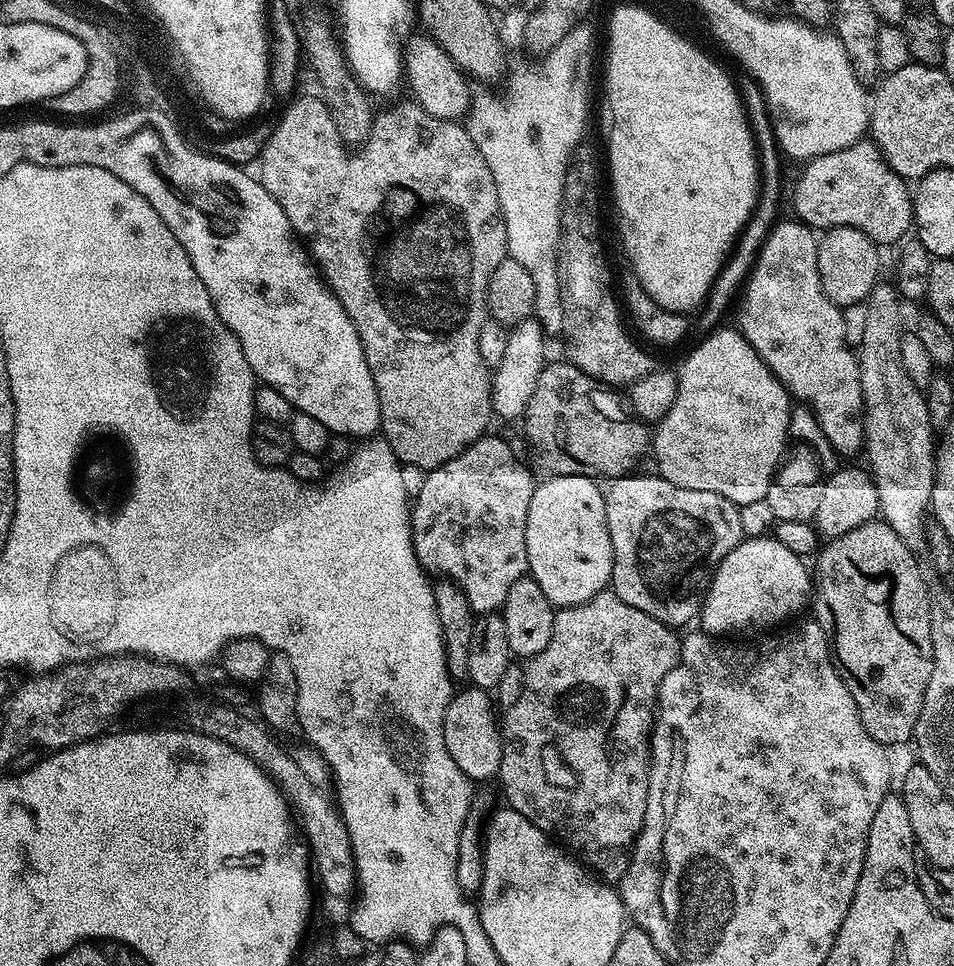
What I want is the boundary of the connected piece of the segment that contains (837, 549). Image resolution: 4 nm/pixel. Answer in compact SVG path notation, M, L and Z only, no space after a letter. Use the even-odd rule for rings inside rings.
M877 518L850 530L841 536L833 536L819 549L814 564L814 599L810 608L813 608L816 623L822 626L822 630L830 638L830 651L834 657L836 671L843 678L845 686L850 690L854 698L856 708L860 712L862 722L866 730L879 744L893 746L892 744L904 744L913 739L916 731L916 719L922 710L922 702L926 694L926 682L930 682L930 670L932 669L932 639L930 638L930 602L928 601L928 588L920 573L920 566L915 555L906 548L898 534L884 522Z

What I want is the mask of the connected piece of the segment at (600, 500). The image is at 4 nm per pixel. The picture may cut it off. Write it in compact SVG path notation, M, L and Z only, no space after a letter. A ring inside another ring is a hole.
M553 476L539 481L534 490L534 498L530 498L530 514L526 514L526 554L528 555L528 572L532 579L542 586L542 594L553 606L571 606L581 604L597 596L599 592L609 587L612 579L612 543L610 530L606 526L606 506L604 505L604 492L599 488L597 481L590 476Z

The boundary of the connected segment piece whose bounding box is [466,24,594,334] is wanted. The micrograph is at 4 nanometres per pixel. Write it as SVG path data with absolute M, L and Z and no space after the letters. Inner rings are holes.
M577 24L562 38L559 47L546 54L545 60L548 61L544 64L544 76L531 76L528 72L516 72L512 76L511 73L506 80L508 89L501 96L477 95L466 117L468 133L478 146L482 158L488 160L490 174L494 174L506 226L508 256L522 262L522 266L530 270L536 291L534 316L548 334L560 334L564 331L560 275L556 261L556 250L560 246L560 207L564 179L570 167L568 159L572 156L572 147L579 142L580 135L584 132L584 119L588 116L588 86L592 72L593 46L594 36L591 30L583 24Z

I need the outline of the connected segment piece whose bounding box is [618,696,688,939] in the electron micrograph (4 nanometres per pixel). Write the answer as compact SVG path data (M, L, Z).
M657 697L654 709L652 735L649 737L649 767L648 767L648 796L649 802L643 818L643 827L636 838L630 852L630 861L621 875L622 884L618 886L625 913L631 923L653 938L654 928L667 922L662 901L663 883L668 868L668 855L665 844L668 844L668 831L676 819L676 808L680 808L680 796L684 796L684 764L688 764L688 744L684 744L684 728L680 728L680 716L672 716L672 708L664 706L664 700Z

